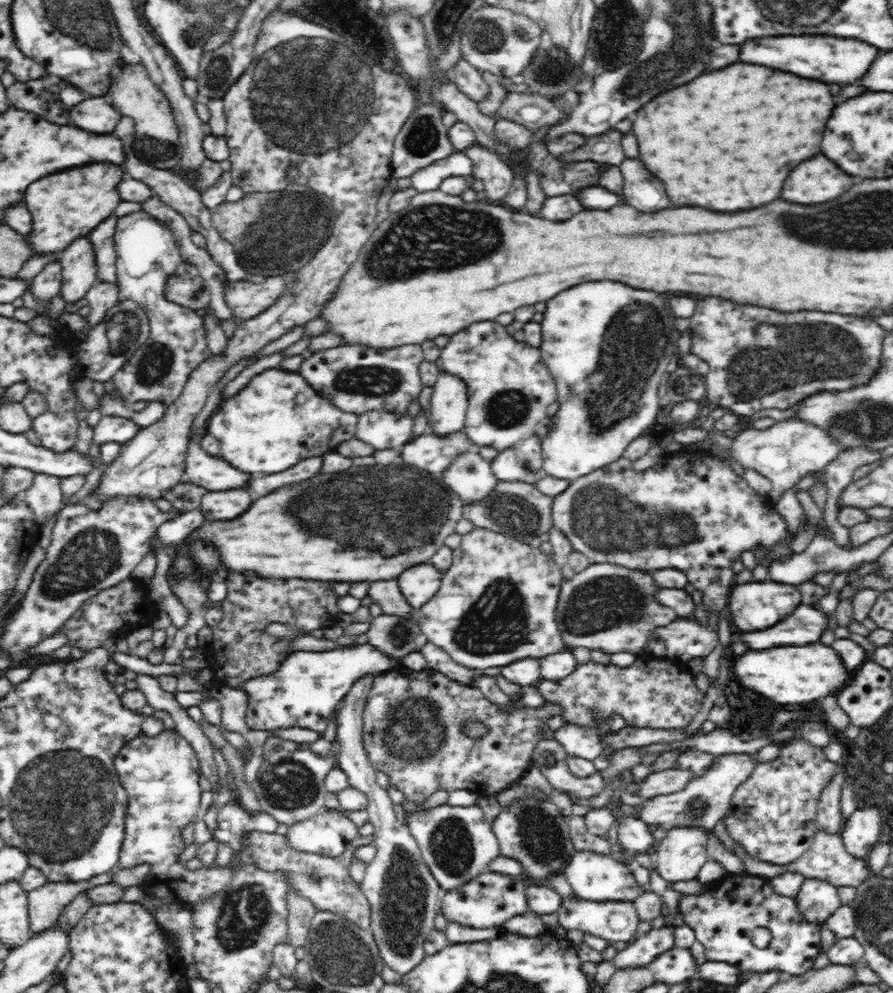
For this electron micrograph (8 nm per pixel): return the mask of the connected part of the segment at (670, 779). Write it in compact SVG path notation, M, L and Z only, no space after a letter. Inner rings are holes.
M691 768L688 770L682 769L666 769L656 774L649 774L644 780L638 783L638 794L635 796L646 800L654 795L672 794L684 790L686 784L703 774L703 771L696 772Z

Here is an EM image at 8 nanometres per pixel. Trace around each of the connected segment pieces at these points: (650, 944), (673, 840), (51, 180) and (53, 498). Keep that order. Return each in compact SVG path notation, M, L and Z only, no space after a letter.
M672 926L652 928L637 936L627 947L616 953L613 966L616 969L640 968L649 965L659 954L675 947Z
M695 826L668 830L666 837L657 843L656 872L669 883L696 878L704 862L710 859L706 848L708 833L703 828L695 828Z
M90 164L43 176L31 182L24 195L25 206L32 215L31 231L24 234L24 237L33 252L59 253L76 238L96 229L108 216L114 216L115 209L121 202L116 184L125 175L118 166Z
M35 473L34 482L22 492L21 497L39 524L52 519L63 505L65 498L60 485L58 477Z

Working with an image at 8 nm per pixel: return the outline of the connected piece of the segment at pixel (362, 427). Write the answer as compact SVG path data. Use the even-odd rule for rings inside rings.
M374 409L360 414L355 436L375 450L396 448L406 443L414 428L412 416L405 413Z

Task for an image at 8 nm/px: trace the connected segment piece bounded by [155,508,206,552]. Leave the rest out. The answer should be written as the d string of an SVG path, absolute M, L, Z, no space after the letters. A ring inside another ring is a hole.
M198 509L180 512L173 519L168 519L158 526L155 537L162 543L165 552L176 542L182 542L192 532L200 528L206 520L202 511Z

